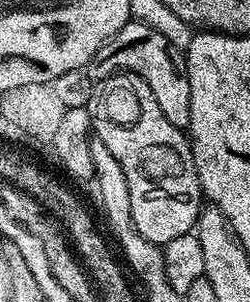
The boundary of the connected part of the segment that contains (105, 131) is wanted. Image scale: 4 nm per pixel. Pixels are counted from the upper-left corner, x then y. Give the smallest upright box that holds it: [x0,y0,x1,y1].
[93,74,205,240]

